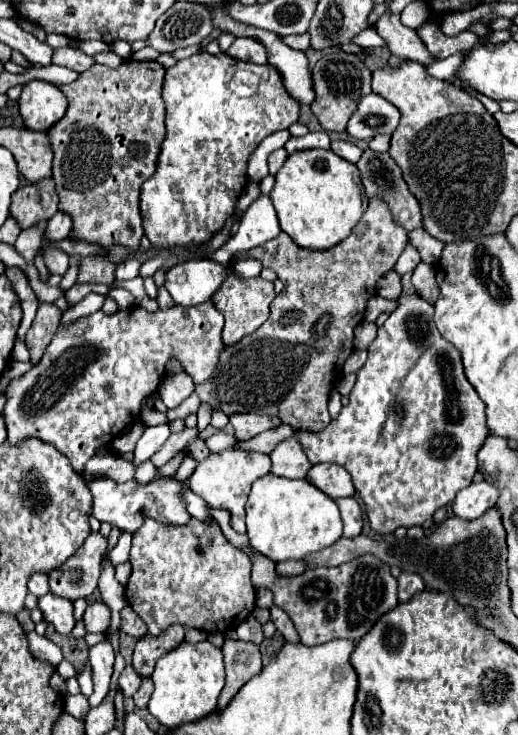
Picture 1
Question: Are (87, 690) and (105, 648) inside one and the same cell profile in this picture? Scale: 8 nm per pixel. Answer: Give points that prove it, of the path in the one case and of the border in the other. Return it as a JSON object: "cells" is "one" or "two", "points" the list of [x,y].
{"cells":"two","points":[[88,698],[92,696],[92,693],[94,693],[93,671],[92,666],[89,664],[89,660]]}

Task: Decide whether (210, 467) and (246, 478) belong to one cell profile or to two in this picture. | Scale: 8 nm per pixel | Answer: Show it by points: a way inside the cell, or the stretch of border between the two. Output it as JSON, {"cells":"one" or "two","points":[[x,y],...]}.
{"cells":"one","points":[[228,474]]}

